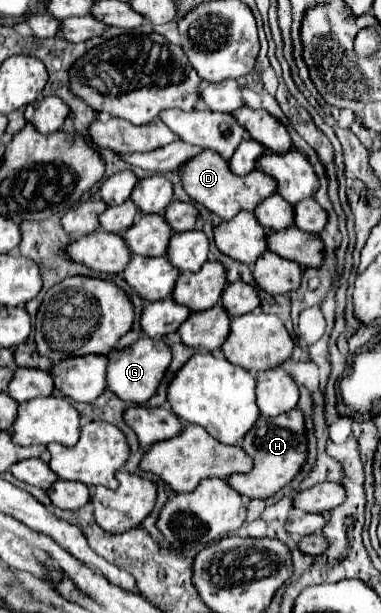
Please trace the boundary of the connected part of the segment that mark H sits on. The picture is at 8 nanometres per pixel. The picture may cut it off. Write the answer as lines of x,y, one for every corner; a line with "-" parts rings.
299,408
279,414
275,418
261,416
243,440
243,450
253,458
253,470
247,474
233,474
229,484
247,498
269,498
301,472
307,460
307,434
305,416

